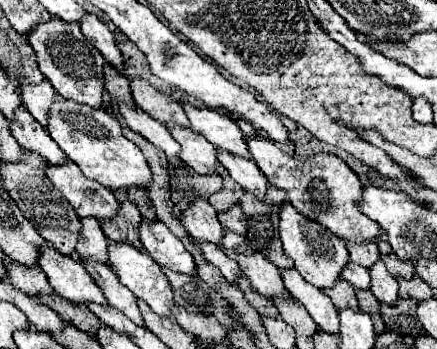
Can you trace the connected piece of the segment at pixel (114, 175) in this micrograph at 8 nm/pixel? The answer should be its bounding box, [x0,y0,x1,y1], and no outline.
[47,96,153,192]

